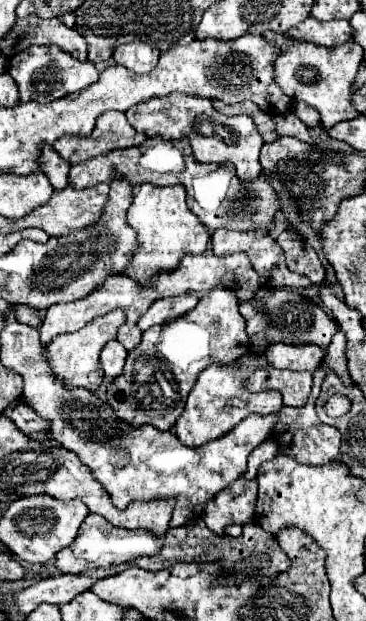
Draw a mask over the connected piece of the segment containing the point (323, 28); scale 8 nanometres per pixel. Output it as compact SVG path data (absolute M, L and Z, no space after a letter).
M308 17L302 23L298 23L296 27L288 29L288 37L296 39L296 41L334 47L344 41L350 41L350 23L346 19L318 21L314 17Z

